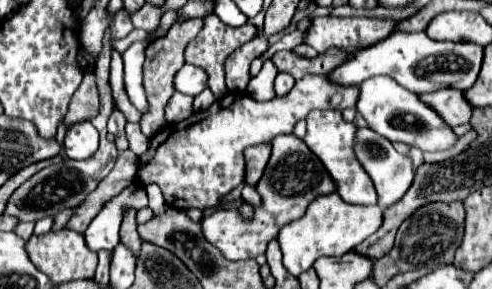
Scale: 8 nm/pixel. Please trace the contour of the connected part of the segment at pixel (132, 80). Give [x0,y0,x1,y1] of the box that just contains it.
[122,42,148,112]

